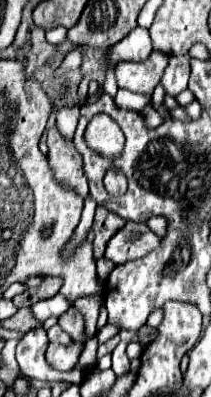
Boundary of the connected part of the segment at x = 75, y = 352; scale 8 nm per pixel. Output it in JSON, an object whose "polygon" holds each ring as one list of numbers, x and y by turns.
{"polygon":[[50,343,46,350,46,360,57,370,70,371,78,365,78,357,82,353,82,343,70,343,70,345,58,345]]}

